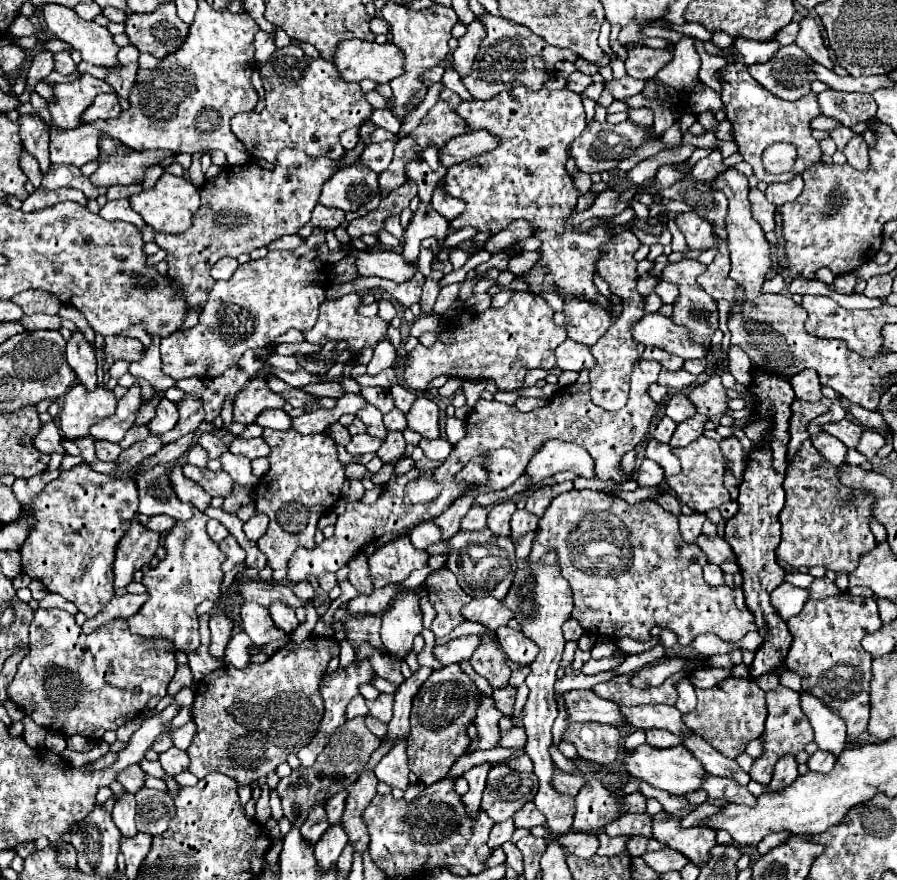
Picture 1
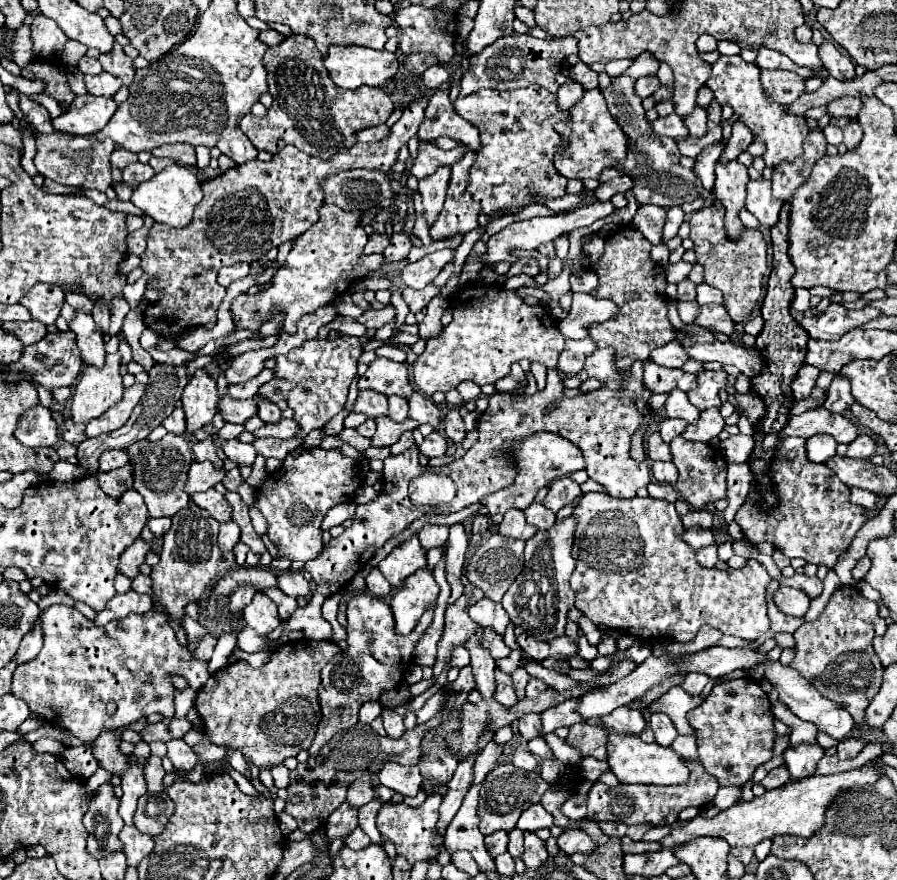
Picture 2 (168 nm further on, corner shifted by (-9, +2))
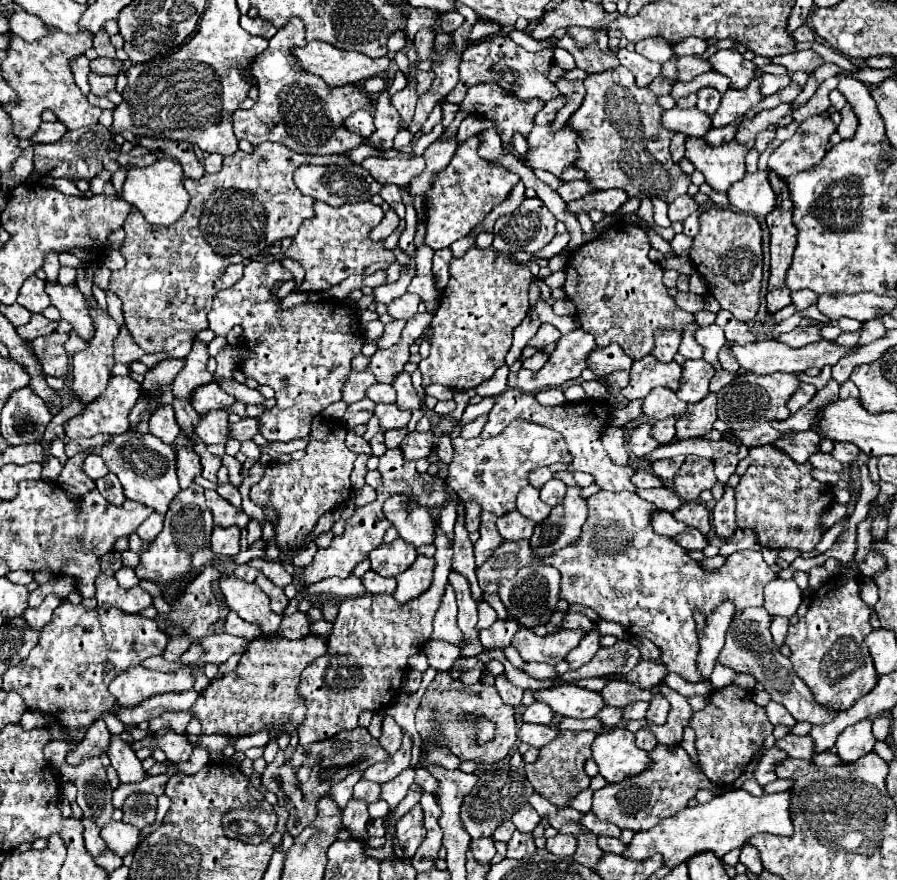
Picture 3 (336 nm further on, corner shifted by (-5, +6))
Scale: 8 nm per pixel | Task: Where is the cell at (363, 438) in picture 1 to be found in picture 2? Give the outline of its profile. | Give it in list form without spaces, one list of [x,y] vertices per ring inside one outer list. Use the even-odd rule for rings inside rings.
[[[377,417],[375,423],[377,423],[377,431],[371,437],[373,447],[391,447],[403,435],[403,431],[419,427],[419,423],[413,419],[407,419],[405,423],[395,423],[389,417]]]

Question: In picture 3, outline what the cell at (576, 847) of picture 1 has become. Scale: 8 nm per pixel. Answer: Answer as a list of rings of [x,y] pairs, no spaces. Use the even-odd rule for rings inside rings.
[[[555,835],[551,839],[547,839],[545,849],[557,857],[571,857],[575,853],[577,847],[577,839],[573,835]]]

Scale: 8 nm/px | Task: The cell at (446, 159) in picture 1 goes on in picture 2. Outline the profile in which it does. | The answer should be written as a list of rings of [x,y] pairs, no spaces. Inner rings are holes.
[[[419,141],[419,155],[415,157],[409,173],[413,173],[417,179],[423,179],[427,175],[433,175],[437,171],[437,167],[441,167],[441,165],[449,165],[451,167],[467,151],[469,151],[467,145],[457,145],[455,149],[443,151],[431,141]]]

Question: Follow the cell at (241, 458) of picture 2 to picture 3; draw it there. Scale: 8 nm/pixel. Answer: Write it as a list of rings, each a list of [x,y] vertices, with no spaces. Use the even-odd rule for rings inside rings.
[[[213,411],[201,415],[201,419],[193,425],[195,435],[205,443],[227,443],[229,441],[229,421],[227,421],[227,411]]]

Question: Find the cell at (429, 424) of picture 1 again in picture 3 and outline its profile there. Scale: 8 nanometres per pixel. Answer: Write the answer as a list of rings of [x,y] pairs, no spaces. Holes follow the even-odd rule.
[[[405,371],[399,373],[391,385],[397,391],[397,407],[399,409],[407,409],[407,411],[419,409],[419,397],[417,397],[417,393],[413,389],[409,373],[405,373]]]

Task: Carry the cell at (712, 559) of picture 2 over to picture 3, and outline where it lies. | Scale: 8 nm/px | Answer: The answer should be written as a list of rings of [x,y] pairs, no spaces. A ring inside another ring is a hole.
[[[687,527],[685,533],[679,533],[673,537],[683,549],[703,549],[707,545],[705,537],[699,533],[699,529],[693,529],[693,527]]]

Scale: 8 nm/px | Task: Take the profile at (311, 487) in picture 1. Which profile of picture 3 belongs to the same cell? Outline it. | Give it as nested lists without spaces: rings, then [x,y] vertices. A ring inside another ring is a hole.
[[[323,415],[313,417],[311,421],[311,437],[309,437],[309,445],[305,449],[305,457],[299,461],[289,461],[289,463],[271,463],[265,467],[265,475],[263,479],[251,487],[251,501],[257,505],[273,505],[279,513],[279,523],[275,525],[277,531],[277,541],[279,545],[295,545],[301,547],[301,541],[313,531],[313,527],[317,525],[319,517],[327,511],[333,511],[337,507],[341,507],[349,495],[351,495],[351,481],[349,475],[353,471],[353,461],[357,459],[357,455],[353,455],[347,447],[345,447],[345,435],[347,435],[347,427],[341,425],[341,421],[329,421]]]

